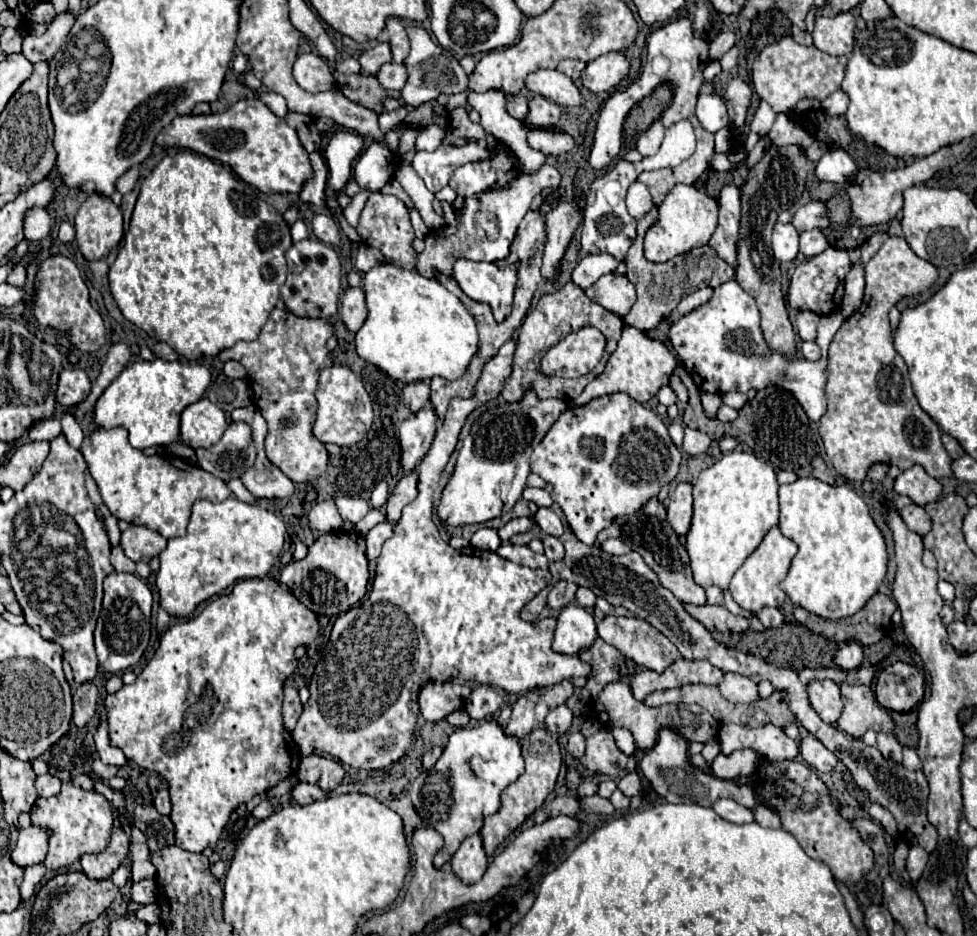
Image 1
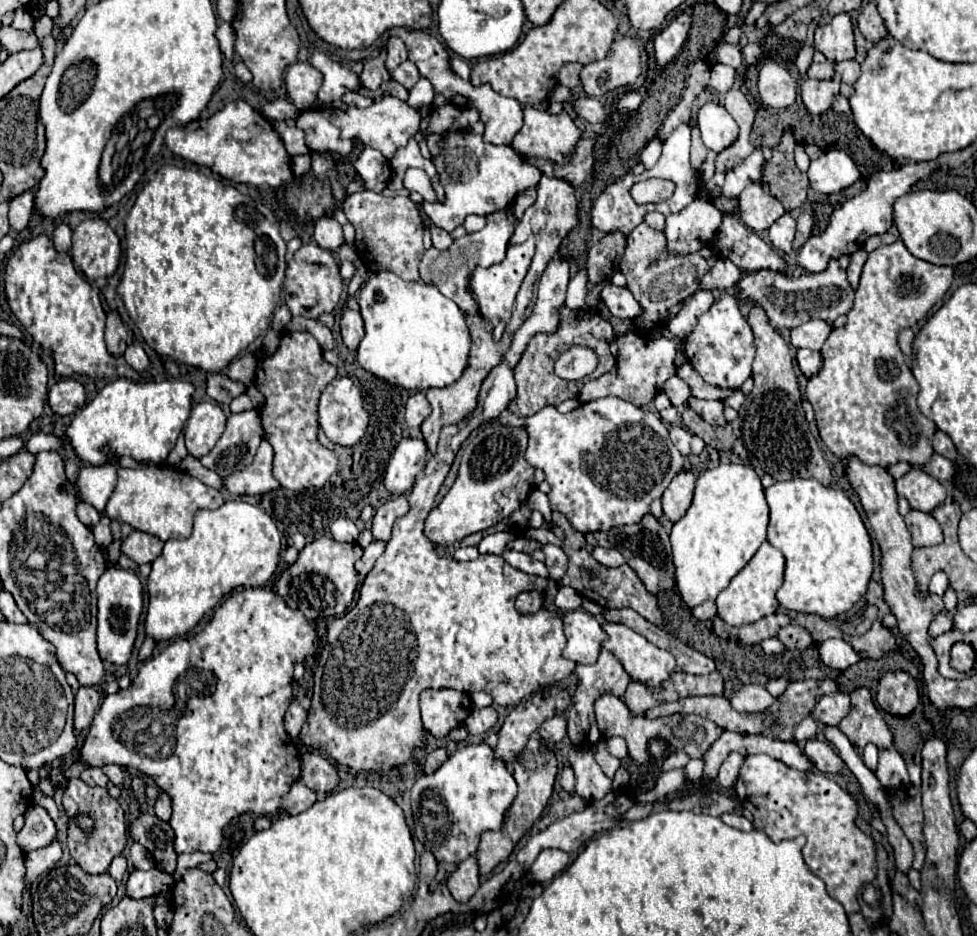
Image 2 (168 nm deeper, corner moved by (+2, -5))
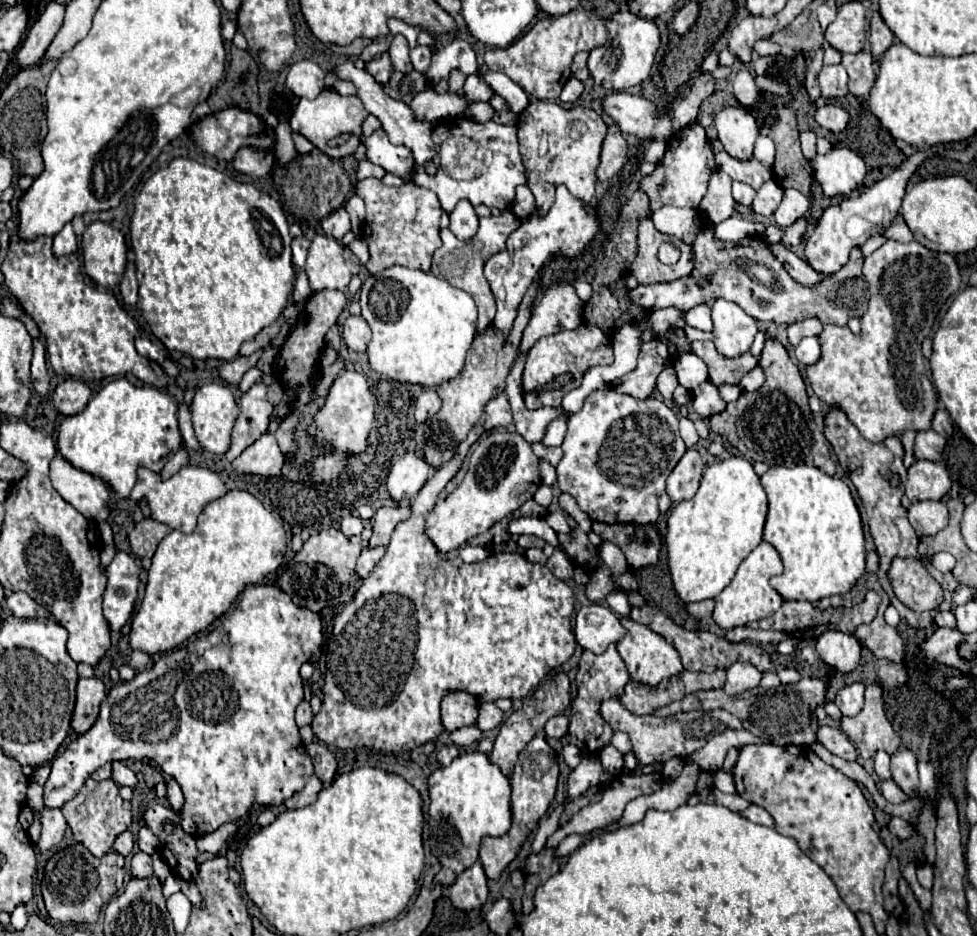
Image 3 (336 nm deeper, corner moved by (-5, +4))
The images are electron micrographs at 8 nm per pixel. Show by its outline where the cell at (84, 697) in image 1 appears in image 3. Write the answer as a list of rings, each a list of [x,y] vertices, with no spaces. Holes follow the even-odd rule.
[[[95,676],[79,678],[77,704],[75,704],[73,718],[71,718],[71,728],[77,734],[83,734],[93,726],[93,722],[99,714],[99,704],[105,697],[106,689],[101,679]]]

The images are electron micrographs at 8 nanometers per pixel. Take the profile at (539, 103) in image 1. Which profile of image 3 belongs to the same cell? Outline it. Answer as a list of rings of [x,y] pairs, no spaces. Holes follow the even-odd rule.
[[[571,78],[571,80],[565,84],[563,92],[561,92],[561,102],[573,104],[573,102],[577,102],[577,98],[581,96],[581,92],[583,92],[583,84],[581,84],[577,78]]]

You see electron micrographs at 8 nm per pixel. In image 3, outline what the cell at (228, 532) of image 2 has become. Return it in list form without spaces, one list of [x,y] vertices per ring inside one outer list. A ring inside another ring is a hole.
[[[231,490],[223,498],[213,500],[199,514],[199,522],[195,532],[183,534],[173,530],[165,536],[157,552],[153,556],[153,564],[149,568],[145,598],[133,616],[129,644],[131,648],[139,648],[147,654],[167,652],[181,646],[193,634],[205,630],[213,620],[217,620],[239,596],[239,592],[247,584],[262,583],[267,577],[277,571],[285,556],[285,528],[283,520],[273,510],[268,510],[253,494],[245,490]]]

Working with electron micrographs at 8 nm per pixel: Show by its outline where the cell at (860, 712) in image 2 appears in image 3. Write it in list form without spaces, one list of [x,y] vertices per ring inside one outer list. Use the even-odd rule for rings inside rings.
[[[869,684],[865,688],[863,710],[853,718],[841,718],[841,730],[855,742],[863,758],[873,758],[879,748],[887,754],[893,754],[901,744],[901,738],[895,734],[891,722],[885,716],[879,684]]]

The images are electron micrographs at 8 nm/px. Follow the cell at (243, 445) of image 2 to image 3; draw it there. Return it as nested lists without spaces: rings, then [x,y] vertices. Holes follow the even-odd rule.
[[[263,374],[263,380],[241,396],[241,414],[233,426],[231,446],[225,452],[229,462],[233,462],[247,446],[257,442],[257,438],[261,438],[269,428],[273,406],[267,400],[267,382],[273,382],[271,374]]]

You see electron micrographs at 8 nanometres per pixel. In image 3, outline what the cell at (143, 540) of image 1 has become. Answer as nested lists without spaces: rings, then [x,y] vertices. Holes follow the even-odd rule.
[[[145,518],[135,524],[133,532],[129,534],[131,542],[131,552],[139,558],[151,558],[155,554],[157,544],[171,532],[169,526],[155,522],[151,518]]]

